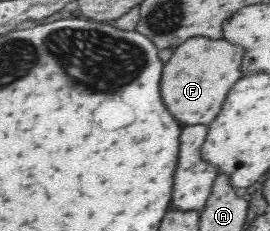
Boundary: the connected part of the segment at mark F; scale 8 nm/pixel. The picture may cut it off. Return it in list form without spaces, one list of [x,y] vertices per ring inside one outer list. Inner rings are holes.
[[[190,38],[183,42],[164,63],[160,78],[160,94],[164,106],[182,126],[210,124],[224,104],[224,98],[240,79],[240,64],[244,51],[226,40]]]

